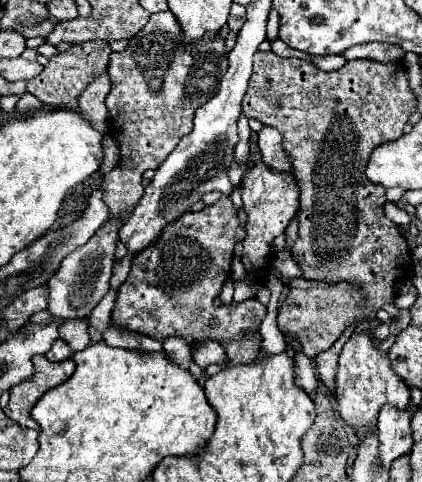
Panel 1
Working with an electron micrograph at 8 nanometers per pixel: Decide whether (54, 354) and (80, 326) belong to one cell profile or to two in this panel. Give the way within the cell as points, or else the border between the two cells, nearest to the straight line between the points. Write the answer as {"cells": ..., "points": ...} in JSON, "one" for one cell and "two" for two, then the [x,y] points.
{"cells":"two","points":[[58,338],[61,338],[63,341],[65,341],[65,343],[68,343],[69,347],[71,347],[71,349],[73,349],[74,352]]}

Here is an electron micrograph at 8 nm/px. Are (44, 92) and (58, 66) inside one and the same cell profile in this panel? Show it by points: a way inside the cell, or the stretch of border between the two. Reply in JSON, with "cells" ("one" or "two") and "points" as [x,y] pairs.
{"cells":"one","points":[[54,80]]}

